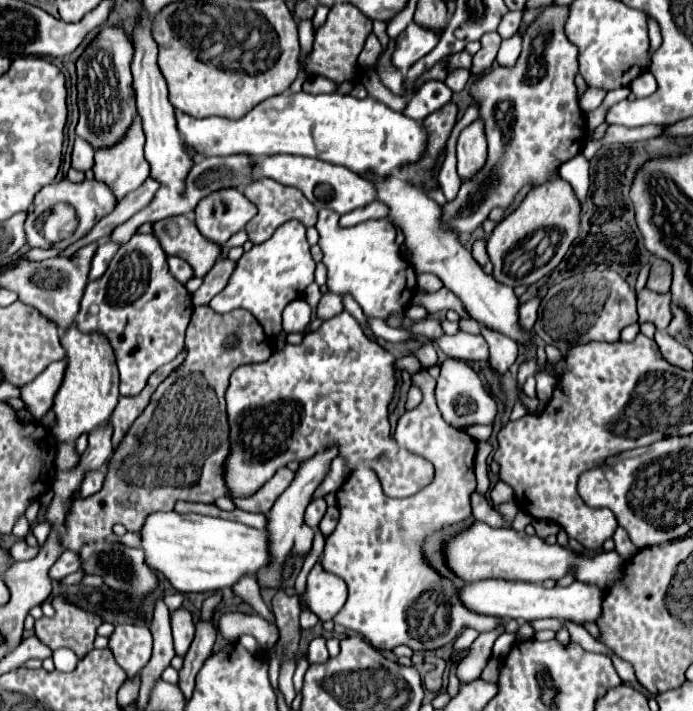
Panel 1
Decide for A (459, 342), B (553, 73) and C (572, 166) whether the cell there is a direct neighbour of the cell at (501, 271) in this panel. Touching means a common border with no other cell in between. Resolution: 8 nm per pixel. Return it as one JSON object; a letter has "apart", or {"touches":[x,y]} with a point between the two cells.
{"A":"apart","B":{"touches":[544,183]},"C":{"touches":[572,190]}}

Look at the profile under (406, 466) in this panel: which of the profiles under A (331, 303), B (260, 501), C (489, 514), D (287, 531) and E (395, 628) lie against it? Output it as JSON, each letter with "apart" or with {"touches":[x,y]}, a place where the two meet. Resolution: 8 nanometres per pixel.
{"A":{"touches":[334,315]},"B":{"touches":[260,487]},"C":"apart","D":{"touches":[322,449]},"E":{"touches":[379,478]}}

